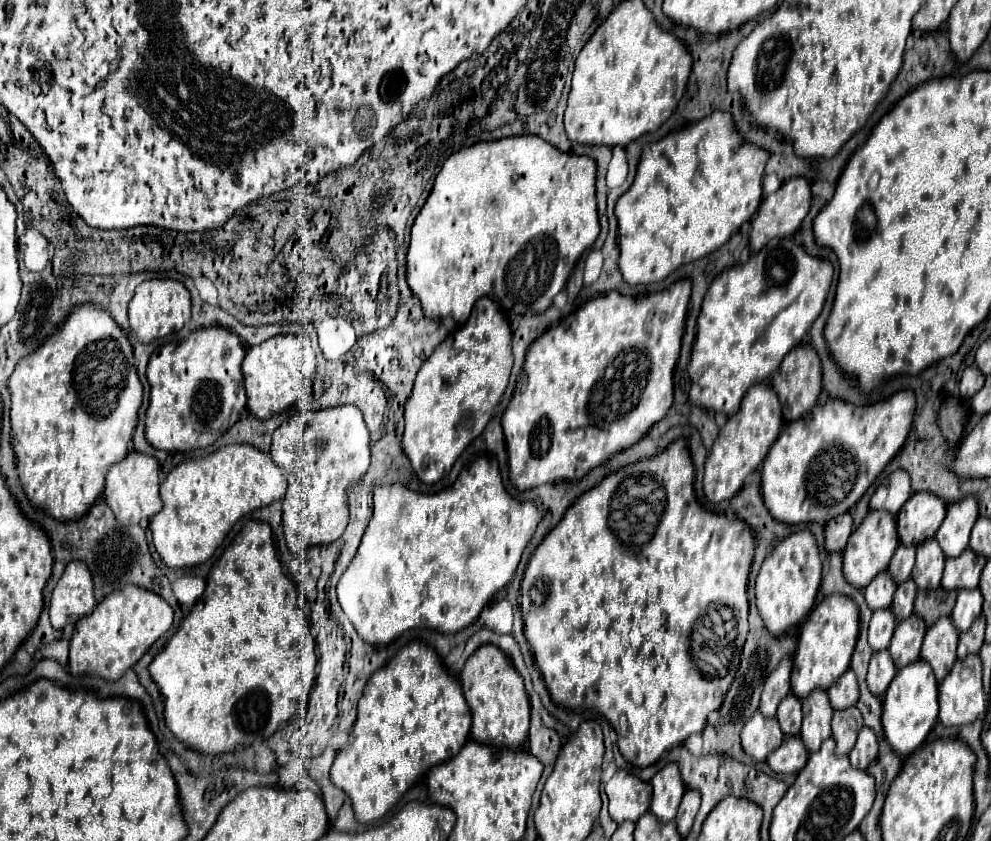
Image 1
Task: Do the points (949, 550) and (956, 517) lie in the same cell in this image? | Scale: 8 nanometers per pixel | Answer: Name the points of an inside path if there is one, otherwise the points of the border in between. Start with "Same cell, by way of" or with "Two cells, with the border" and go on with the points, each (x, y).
Same cell, by way of (952, 537)

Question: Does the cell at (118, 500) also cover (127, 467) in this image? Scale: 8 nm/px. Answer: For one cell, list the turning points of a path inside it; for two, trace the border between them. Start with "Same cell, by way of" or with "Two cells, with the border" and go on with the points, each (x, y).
Same cell, by way of (130, 492)

